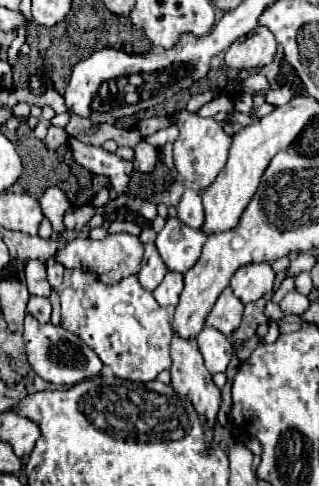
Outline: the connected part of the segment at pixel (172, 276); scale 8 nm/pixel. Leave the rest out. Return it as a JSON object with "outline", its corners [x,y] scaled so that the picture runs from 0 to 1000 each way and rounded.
{"outline":[[[524,560],[511,580],[480,597],[486,617],[517,634],[549,634],[574,597],[574,564]]]}

